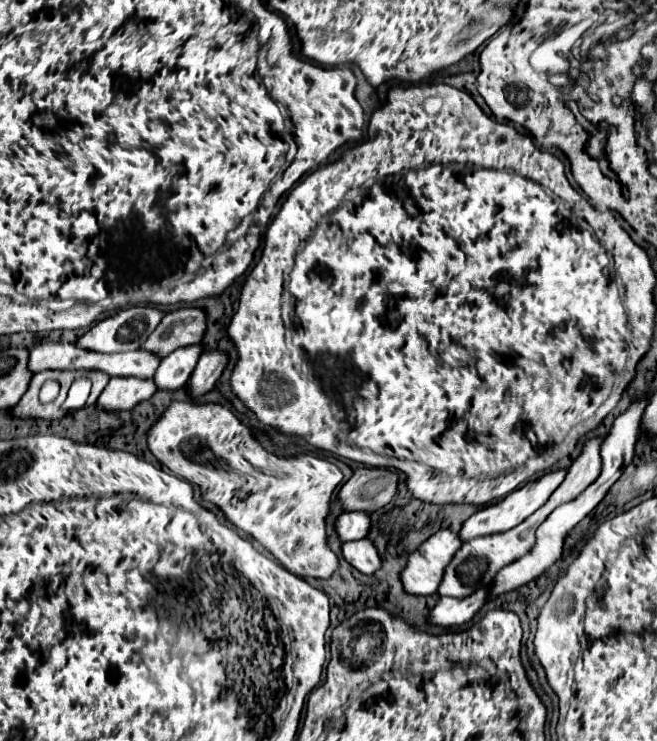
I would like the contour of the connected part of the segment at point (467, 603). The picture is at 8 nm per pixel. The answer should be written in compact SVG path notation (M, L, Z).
M487 587L477 589L473 595L465 599L455 597L439 597L439 601L433 605L431 613L427 615L427 621L437 627L461 627L469 623L475 613L487 603Z

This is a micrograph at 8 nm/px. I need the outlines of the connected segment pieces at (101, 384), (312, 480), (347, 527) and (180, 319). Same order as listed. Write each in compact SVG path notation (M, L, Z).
M87 371L85 377L89 377L91 383L93 383L93 387L91 387L91 395L89 395L89 403L87 403L87 405L93 405L93 403L97 401L97 397L101 395L101 391L105 389L109 377L107 377L105 373L97 373L97 371Z
M191 399L175 401L167 407L167 411L149 431L149 449L163 467L175 473L175 477L195 483L207 501L215 503L235 527L253 535L263 547L267 547L275 559L293 575L303 579L329 579L337 571L339 561L325 539L325 517L329 513L331 495L341 483L343 475L327 459L313 455L279 459L253 439L249 427L245 427L233 415L229 405L221 407L213 403L195 403Z
M361 511L341 513L335 519L335 531L343 543L353 539L363 539L369 531L369 513L361 513Z
M187 307L167 313L157 329L143 343L143 351L155 353L159 359L167 357L179 347L195 345L203 339L205 333L205 313L203 309Z

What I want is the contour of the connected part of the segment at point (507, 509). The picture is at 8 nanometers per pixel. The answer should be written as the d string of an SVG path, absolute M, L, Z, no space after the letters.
M565 471L545 473L543 477L539 477L539 479L535 479L535 481L529 481L527 485L523 485L523 487L515 489L513 493L509 493L503 501L497 501L497 503L493 503L493 505L487 505L487 507L479 509L475 515L471 515L471 517L463 523L463 527L461 527L461 531L459 531L459 539L461 539L463 543L467 543L467 541L471 541L471 539L475 539L475 537L481 537L481 535L495 535L495 533L509 531L511 527L515 527L515 525L519 525L523 519L527 519L531 513L535 513L535 511L549 499L549 495L561 485L563 477L565 477Z

